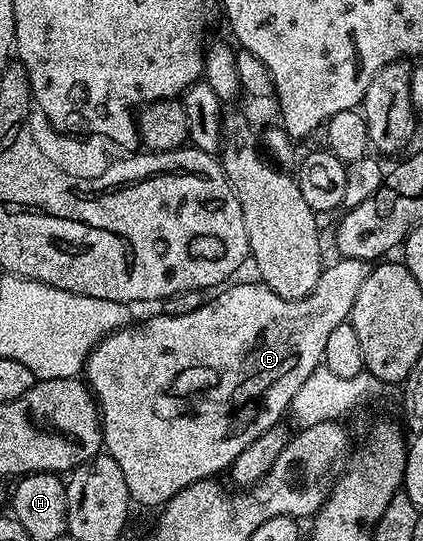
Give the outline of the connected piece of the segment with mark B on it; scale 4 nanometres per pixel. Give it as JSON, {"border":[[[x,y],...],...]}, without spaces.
{"border":[[[335,258],[335,263],[323,266],[320,273],[320,281],[316,281],[316,289],[312,289],[310,295],[305,295],[303,299],[285,299],[280,297],[270,287],[261,281],[254,283],[238,283],[235,287],[227,286],[227,291],[219,290],[218,296],[207,298],[205,305],[200,309],[192,309],[192,313],[183,315],[164,315],[155,313],[151,319],[143,321],[139,327],[127,325],[114,331],[112,334],[101,339],[94,346],[92,353],[86,358],[84,368],[84,379],[90,390],[93,392],[93,399],[98,406],[98,412],[102,420],[102,442],[105,454],[112,456],[116,465],[120,465],[120,470],[124,472],[124,481],[128,481],[131,500],[135,504],[143,503],[146,507],[161,508],[180,489],[190,487],[201,479],[212,479],[221,476],[268,429],[279,426],[283,422],[284,416],[290,410],[292,397],[296,397],[296,389],[304,385],[305,379],[314,372],[317,367],[322,366],[322,354],[324,345],[328,342],[328,337],[336,325],[347,322],[350,318],[350,311],[356,305],[356,293],[360,293],[360,285],[370,275],[371,264],[365,259],[343,259]]]}

